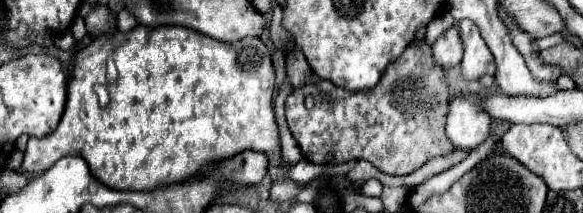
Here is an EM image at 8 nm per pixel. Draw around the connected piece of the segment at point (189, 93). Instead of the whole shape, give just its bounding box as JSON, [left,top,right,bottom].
[22,26,324,192]

